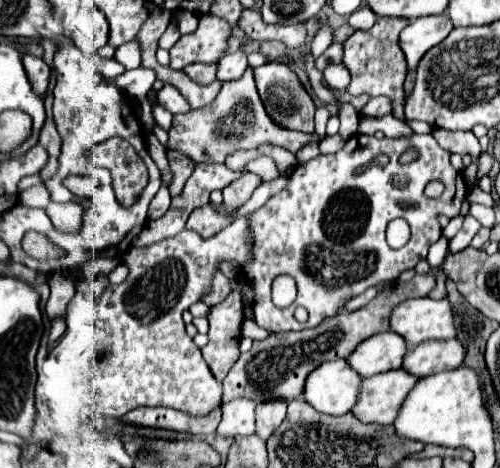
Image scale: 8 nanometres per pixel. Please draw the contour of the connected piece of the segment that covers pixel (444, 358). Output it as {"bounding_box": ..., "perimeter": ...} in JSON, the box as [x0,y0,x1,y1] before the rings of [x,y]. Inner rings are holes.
{"bounding_box":[403,338,463,378],"perimeter":[[[457,338],[451,340],[427,340],[415,348],[409,348],[403,368],[417,378],[425,378],[443,370],[455,370],[463,366],[463,344]]]}

